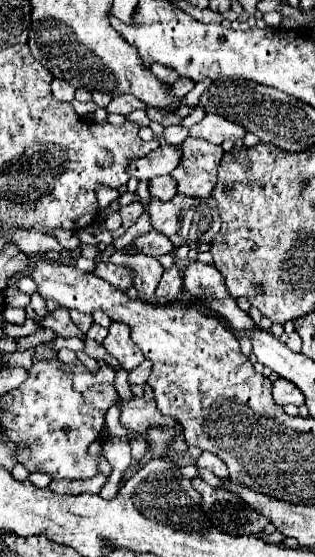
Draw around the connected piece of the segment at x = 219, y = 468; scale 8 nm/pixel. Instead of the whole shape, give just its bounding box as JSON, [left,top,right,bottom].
[196,452,228,478]

